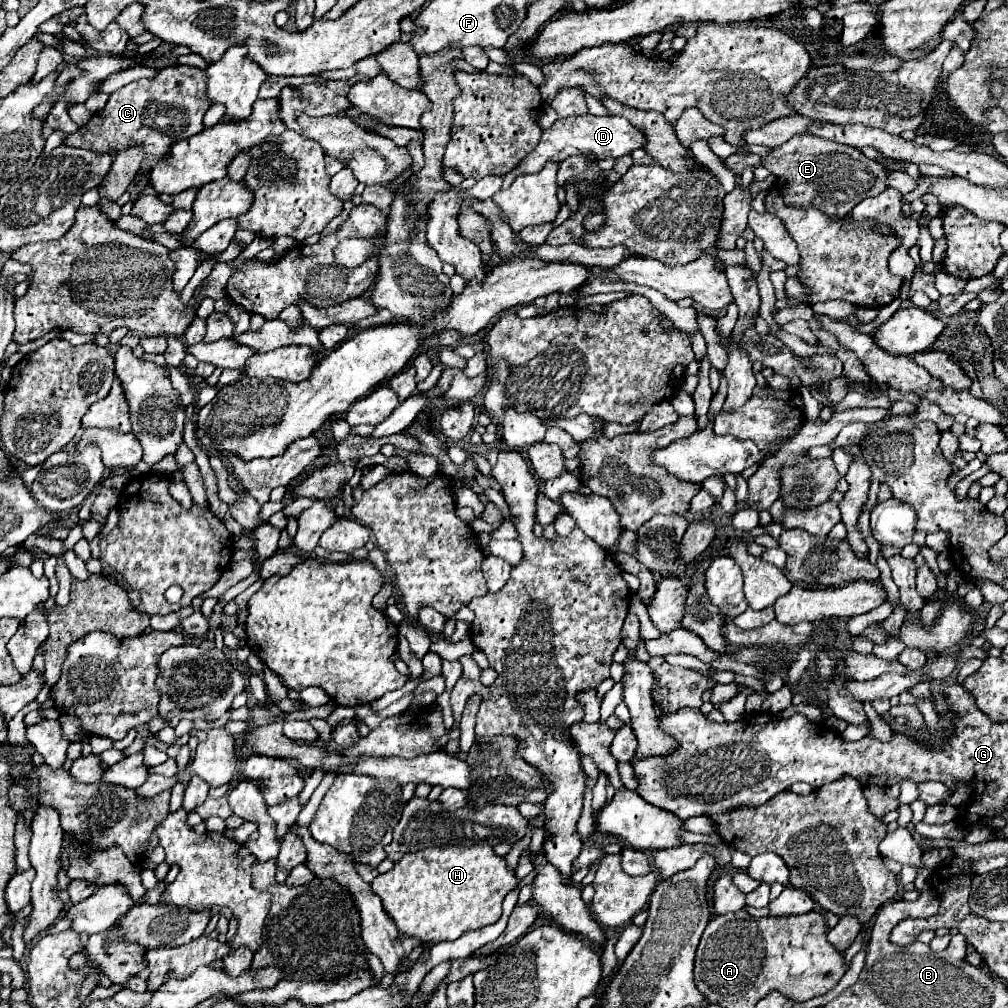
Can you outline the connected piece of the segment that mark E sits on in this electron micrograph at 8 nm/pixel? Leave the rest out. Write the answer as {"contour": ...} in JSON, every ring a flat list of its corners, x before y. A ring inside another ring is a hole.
{"contour":[[813,134,793,136,779,148,773,148,765,158,763,166,777,178,779,194,787,206,795,208,817,208,831,220,845,218,855,204,865,198,877,196,887,188,887,166,865,158,861,150,849,148]]}

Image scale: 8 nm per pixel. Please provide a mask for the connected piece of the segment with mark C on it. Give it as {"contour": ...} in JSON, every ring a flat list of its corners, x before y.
{"contour":[[167,66,159,70,153,80,143,78,113,92,105,110,69,134,65,144,93,152,111,152,113,148,121,150,135,144,145,146,145,164,141,164,141,170,149,172,153,164,169,152,173,142,203,130,203,114,207,110,209,102,205,100,205,76,201,76,201,70,193,66]]}

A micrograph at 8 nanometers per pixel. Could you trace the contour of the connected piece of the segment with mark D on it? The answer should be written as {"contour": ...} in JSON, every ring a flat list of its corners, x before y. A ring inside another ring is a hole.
{"contour":[[581,114,581,116,569,116,569,118,559,118,551,128,543,130,543,136,539,140,539,144,535,146,533,152,529,152,529,156,525,156,525,160,521,160,521,164,517,168,513,168,511,172,505,174,503,178,503,188,509,188,511,182,521,176,521,174,535,174,539,172,545,162,555,160,561,162,569,156,593,156,593,158,619,158,629,154,635,148,641,148,645,144,645,138,641,136,641,132,637,132,637,128,633,128,629,124,629,120,619,118,619,116,593,116,593,114]]}

